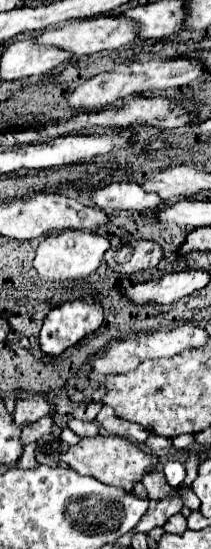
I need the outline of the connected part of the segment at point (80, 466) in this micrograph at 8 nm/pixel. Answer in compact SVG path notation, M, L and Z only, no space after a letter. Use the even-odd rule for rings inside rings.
M96 435L88 439L80 439L80 443L72 445L66 453L60 455L60 461L78 471L80 475L90 475L106 485L120 487L124 491L132 491L136 483L142 481L144 475L152 473L154 467L158 465L158 457L140 449L132 441L118 437L118 435Z

